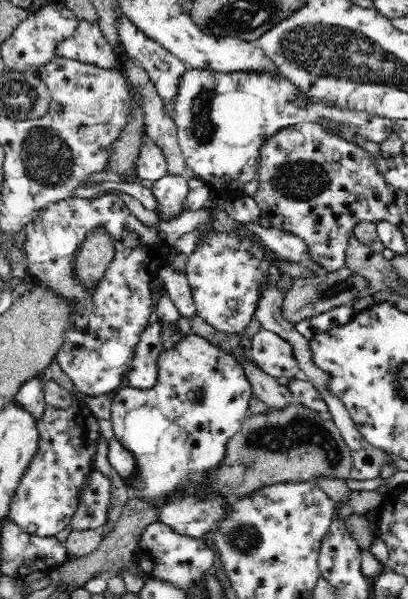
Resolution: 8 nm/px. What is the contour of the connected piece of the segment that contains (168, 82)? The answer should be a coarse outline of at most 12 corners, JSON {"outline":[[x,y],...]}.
{"outline":[[117,18],[124,54],[147,71],[165,112],[184,61],[148,38],[135,24]]}

